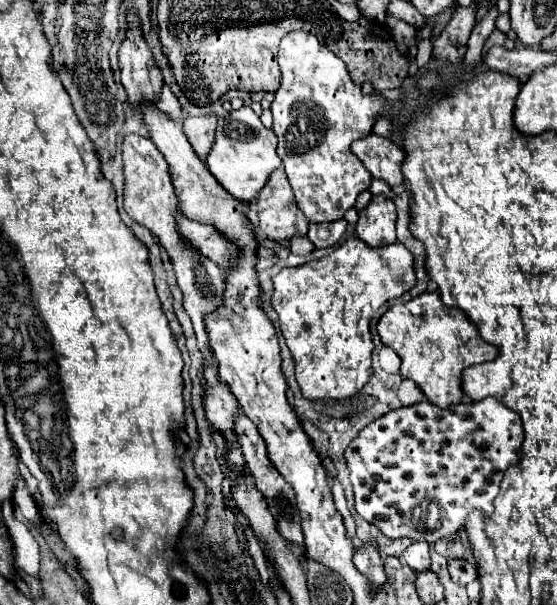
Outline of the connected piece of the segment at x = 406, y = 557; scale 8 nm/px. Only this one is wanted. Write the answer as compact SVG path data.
M417 541L411 543L405 551L403 551L403 561L413 569L413 571L427 571L431 567L431 555L429 555L429 543L425 541Z

